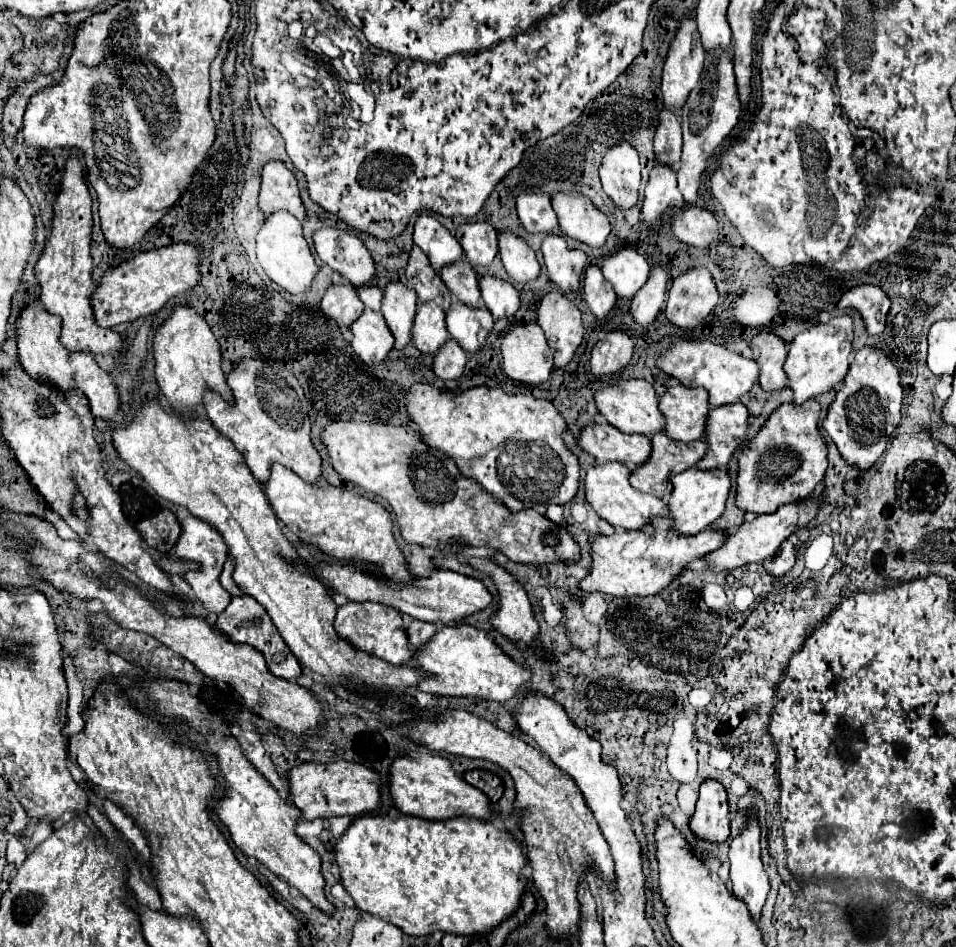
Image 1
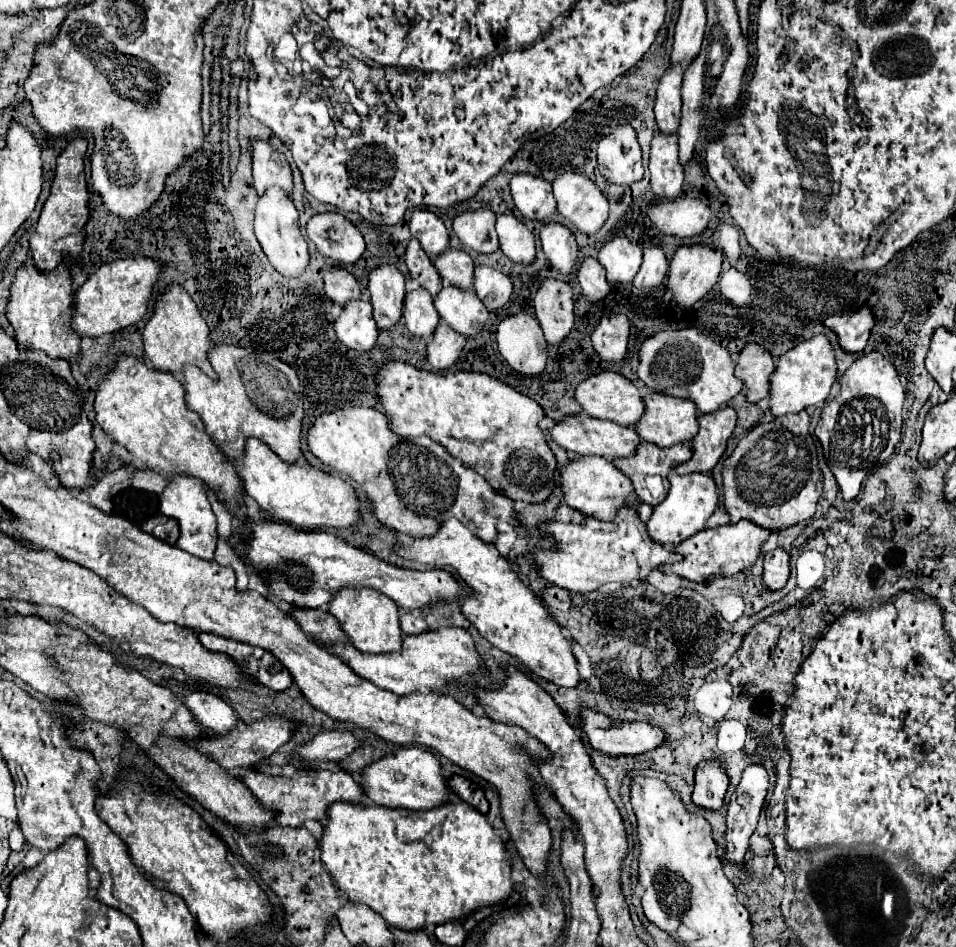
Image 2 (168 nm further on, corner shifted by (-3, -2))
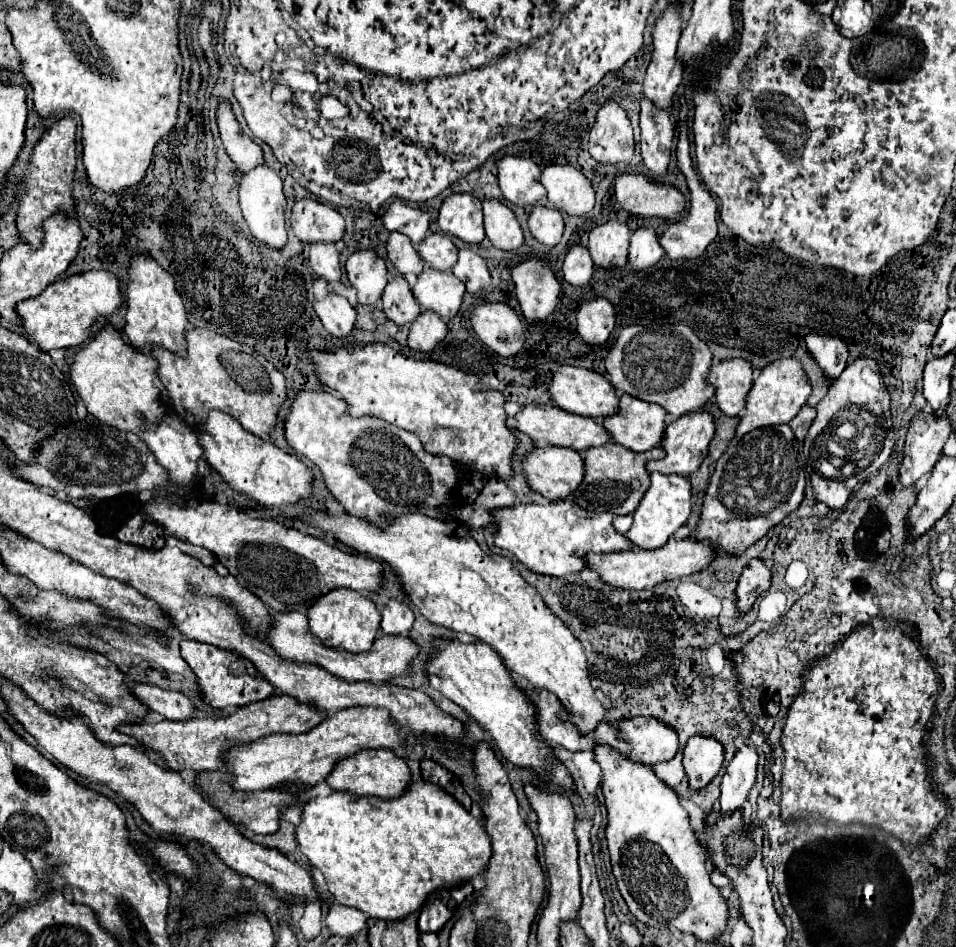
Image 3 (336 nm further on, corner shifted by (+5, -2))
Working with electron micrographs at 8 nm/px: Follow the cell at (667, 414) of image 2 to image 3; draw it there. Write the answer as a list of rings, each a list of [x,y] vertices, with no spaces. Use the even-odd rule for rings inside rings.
[[[624,394],[620,398],[618,414],[604,418],[602,424],[614,442],[634,452],[646,452],[662,444],[666,412],[658,404]]]

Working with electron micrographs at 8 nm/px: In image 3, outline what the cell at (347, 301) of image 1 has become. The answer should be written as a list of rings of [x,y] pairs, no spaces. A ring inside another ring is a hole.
[[[324,242],[312,244],[310,246],[310,268],[330,284],[340,282],[342,268],[340,268],[336,244],[324,244]]]

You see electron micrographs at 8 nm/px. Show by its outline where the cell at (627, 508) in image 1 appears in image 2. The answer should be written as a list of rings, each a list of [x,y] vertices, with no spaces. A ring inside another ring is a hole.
[[[602,456],[570,458],[570,462],[560,468],[560,490],[564,494],[564,502],[570,508],[580,510],[588,516],[596,516],[600,520],[612,520],[620,506],[640,504],[636,496],[632,496],[632,484],[628,484],[628,478],[620,470],[616,470],[610,460]]]

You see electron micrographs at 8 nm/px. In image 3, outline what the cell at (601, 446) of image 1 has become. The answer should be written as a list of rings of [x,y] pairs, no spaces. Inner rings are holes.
[[[530,404],[530,406],[524,406],[516,414],[516,422],[518,422],[518,430],[524,432],[524,434],[528,434],[538,444],[566,446],[566,448],[572,448],[576,452],[584,452],[588,448],[594,448],[594,446],[610,442],[608,432],[604,432],[604,426],[598,420],[564,412],[562,408],[556,408],[554,404],[544,404],[544,406]]]

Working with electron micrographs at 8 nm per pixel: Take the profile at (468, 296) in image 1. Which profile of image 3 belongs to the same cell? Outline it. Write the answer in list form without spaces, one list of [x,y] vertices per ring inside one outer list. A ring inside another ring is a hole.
[[[430,234],[424,242],[416,246],[416,252],[430,268],[440,272],[450,272],[458,256],[458,248],[452,244],[448,236],[442,234]]]

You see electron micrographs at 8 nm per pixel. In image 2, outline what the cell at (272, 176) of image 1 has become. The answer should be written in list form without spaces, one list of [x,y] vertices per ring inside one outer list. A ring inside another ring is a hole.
[[[252,140],[252,176],[258,194],[268,186],[280,186],[286,192],[292,190],[290,166],[284,154],[276,152],[268,142]]]

